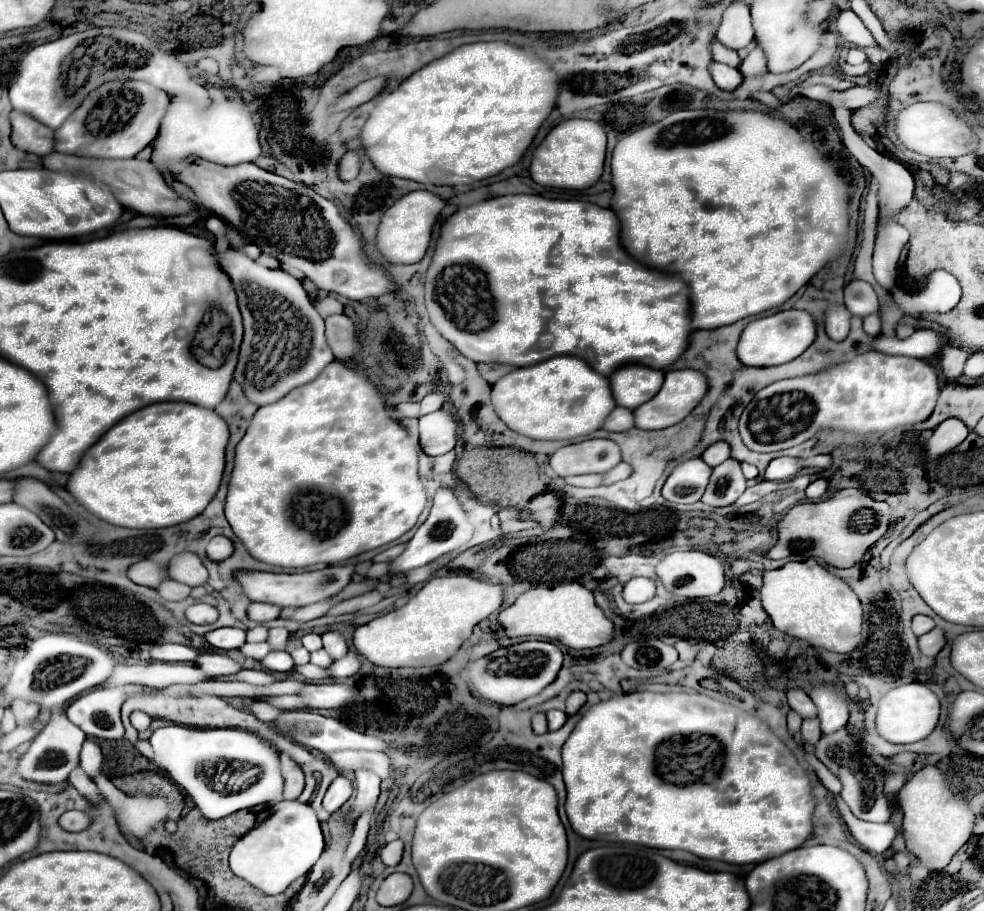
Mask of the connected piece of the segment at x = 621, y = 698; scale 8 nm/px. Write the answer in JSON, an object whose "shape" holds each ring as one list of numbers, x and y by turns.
{"shape":[[621,693,607,701,593,705,581,721,575,725,573,733,563,745,563,779,567,787,567,803,565,811,573,831,585,839,599,839,611,843,633,843,645,845,655,849,683,849,701,859,715,859,733,865,747,865,747,863,763,863,771,857,779,857,791,849,797,849,805,843,805,839,813,831,813,809,815,801,811,797,809,779,805,769,797,763,793,753,785,747,785,743,757,717,715,701,701,693]]}

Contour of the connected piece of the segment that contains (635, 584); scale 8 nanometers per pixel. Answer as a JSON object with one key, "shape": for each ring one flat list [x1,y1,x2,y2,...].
{"shape":[[635,577,625,583,623,587,623,599,627,603,645,603,655,595,655,581,645,577]]}

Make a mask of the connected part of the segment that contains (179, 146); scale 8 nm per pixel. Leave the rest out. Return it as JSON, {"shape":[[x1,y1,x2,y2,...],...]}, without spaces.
{"shape":[[171,97,171,105,161,121,161,129,157,139,153,141,151,163,163,169,167,163,181,161,189,155,197,155,207,161,215,161,219,165,239,165,251,163,261,155,261,145,257,139,259,131,255,121,247,109,247,105,239,99,213,101,209,109,199,107,187,97]]}

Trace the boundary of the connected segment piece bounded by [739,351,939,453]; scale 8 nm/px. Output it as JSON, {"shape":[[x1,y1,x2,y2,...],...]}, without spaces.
{"shape":[[869,351,865,355,859,355,847,363,835,365,823,373,807,375,807,377,795,377,795,379,783,379,777,381,757,395,773,397,775,393,791,393,801,391,805,393,811,403,815,405,815,413,811,419,811,425,797,433,795,437,781,441,781,443,759,443,747,429,747,419,739,421,739,433,743,443,751,451,769,453,769,451,781,451,793,445,799,445,813,437,821,429,839,429,849,433,885,433,903,425,913,425,925,421,935,407,935,401,939,397,939,379,935,369,923,361,913,357,901,357,901,355,885,355,877,351]]}

